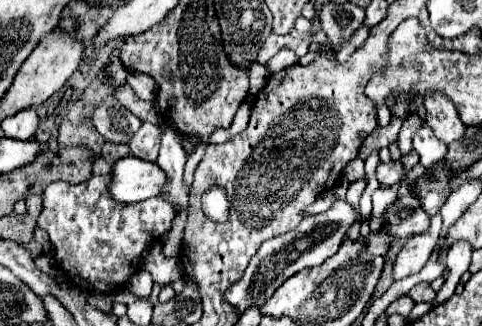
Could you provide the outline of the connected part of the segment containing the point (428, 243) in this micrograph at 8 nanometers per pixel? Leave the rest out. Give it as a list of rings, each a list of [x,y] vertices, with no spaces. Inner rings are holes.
[[[437,214],[431,218],[431,230],[427,230],[427,234],[411,236],[401,248],[393,264],[393,280],[417,274],[429,260],[431,252],[435,250],[439,236],[441,236],[441,216]]]

